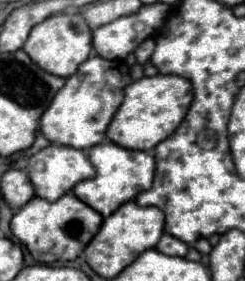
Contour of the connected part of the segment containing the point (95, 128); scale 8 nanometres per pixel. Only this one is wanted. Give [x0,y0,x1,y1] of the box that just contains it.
[41,55,131,149]

